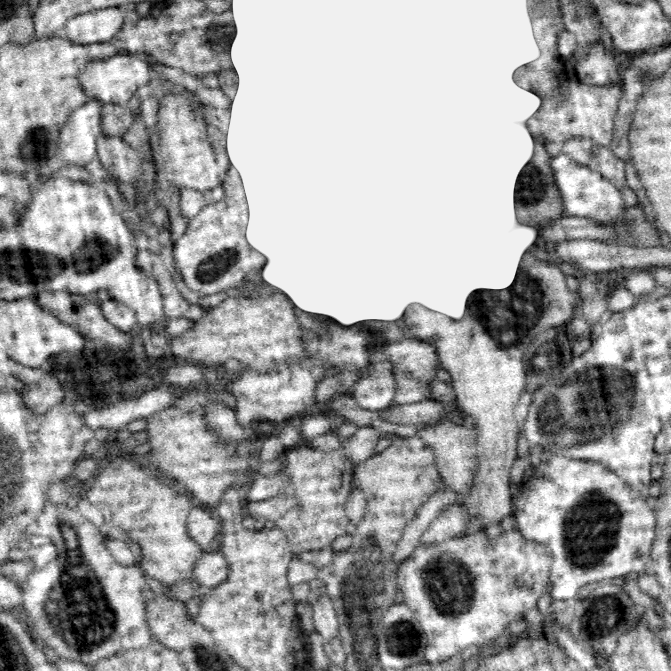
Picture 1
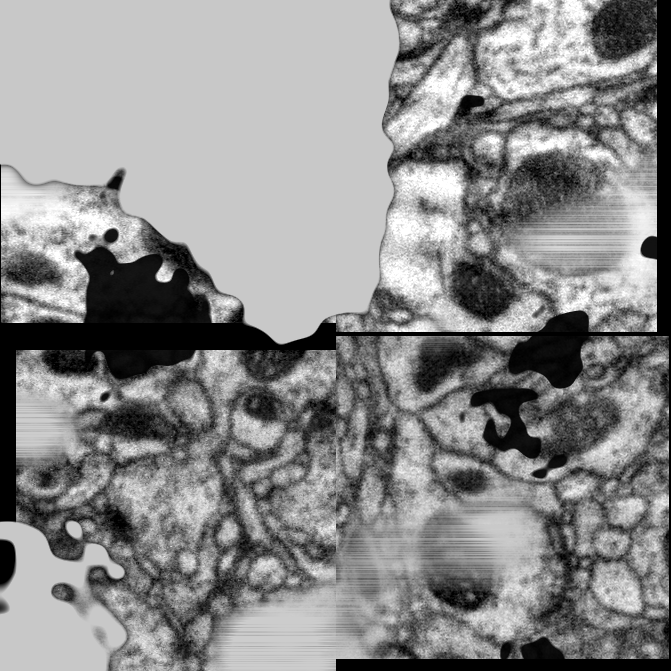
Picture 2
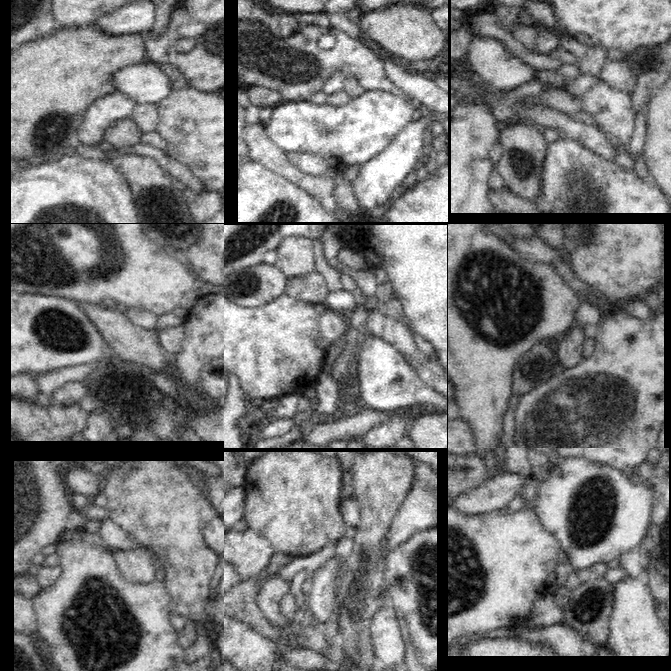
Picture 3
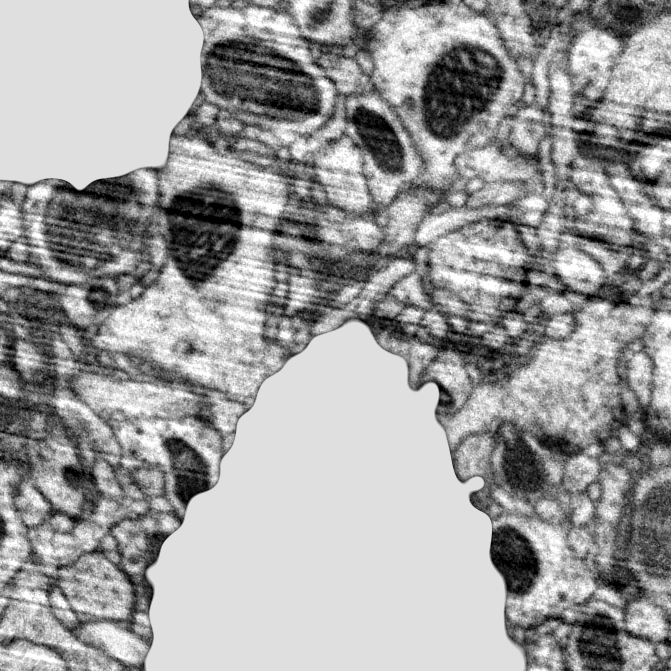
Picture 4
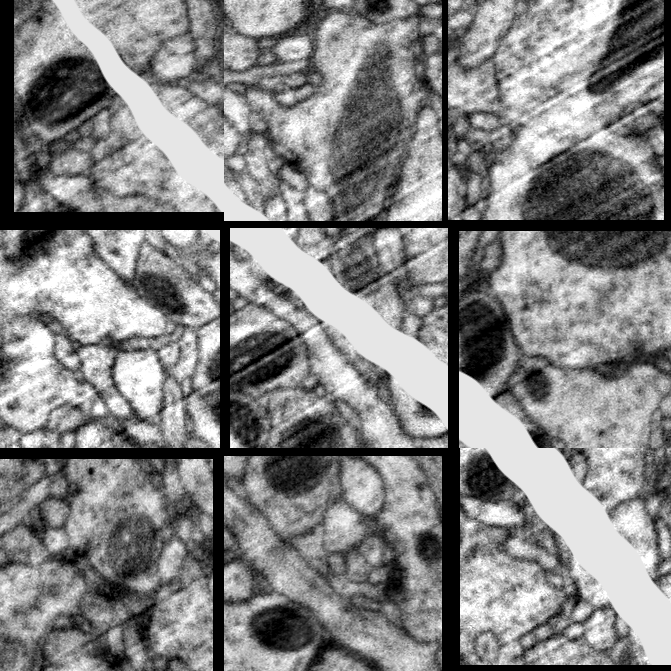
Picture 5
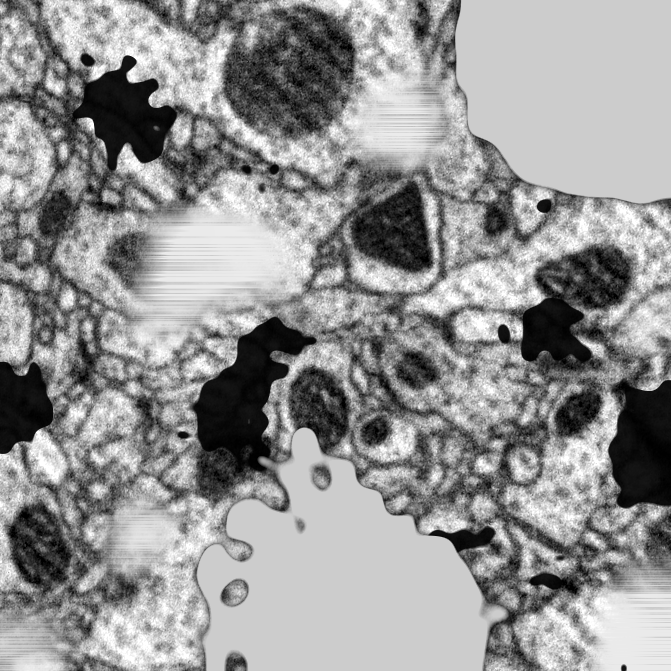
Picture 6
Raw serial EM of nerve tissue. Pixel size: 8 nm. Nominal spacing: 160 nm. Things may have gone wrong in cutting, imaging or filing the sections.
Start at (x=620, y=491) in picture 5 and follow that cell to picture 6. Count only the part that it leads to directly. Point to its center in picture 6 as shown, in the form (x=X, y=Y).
(x=455, y=163)

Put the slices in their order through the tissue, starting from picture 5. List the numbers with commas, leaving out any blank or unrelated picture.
5, 6, 2, 4, 3, 1

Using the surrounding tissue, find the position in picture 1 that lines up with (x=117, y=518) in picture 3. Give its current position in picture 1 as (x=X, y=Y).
(x=103, y=504)

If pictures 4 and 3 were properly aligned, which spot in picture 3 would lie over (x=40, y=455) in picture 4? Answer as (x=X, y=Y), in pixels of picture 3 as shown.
(x=432, y=25)

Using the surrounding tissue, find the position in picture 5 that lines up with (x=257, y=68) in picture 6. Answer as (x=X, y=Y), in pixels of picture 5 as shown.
(x=582, y=170)

